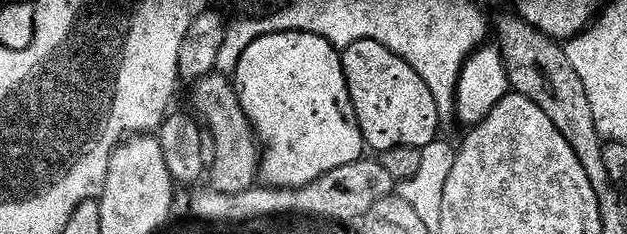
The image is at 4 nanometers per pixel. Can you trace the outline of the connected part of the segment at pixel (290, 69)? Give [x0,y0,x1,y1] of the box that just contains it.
[235,31,367,188]

